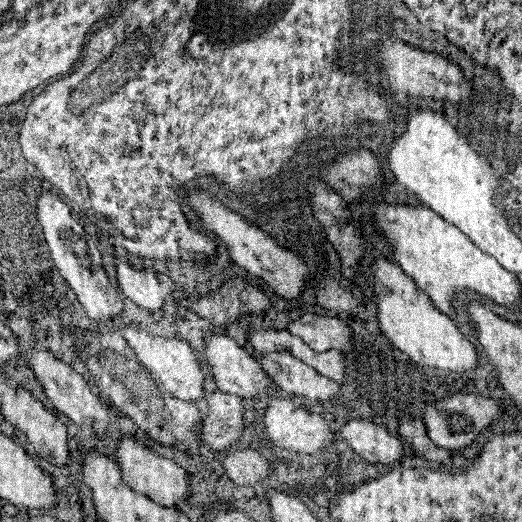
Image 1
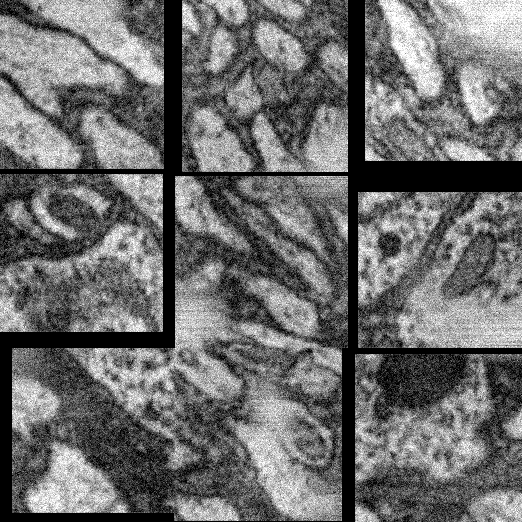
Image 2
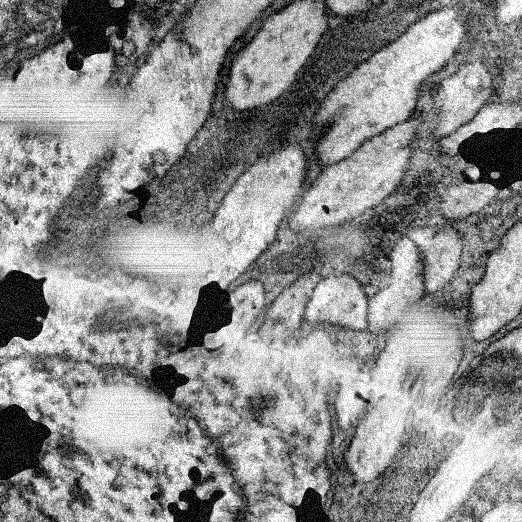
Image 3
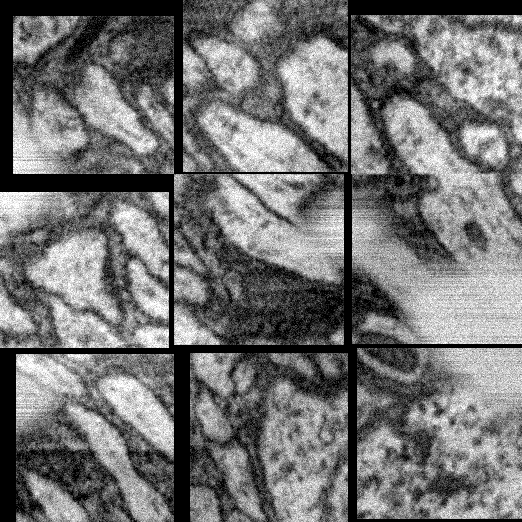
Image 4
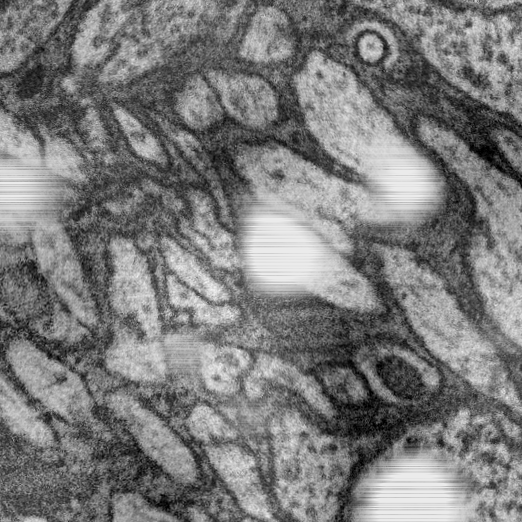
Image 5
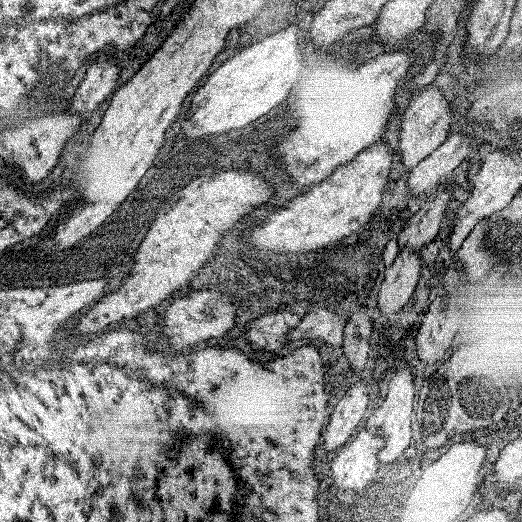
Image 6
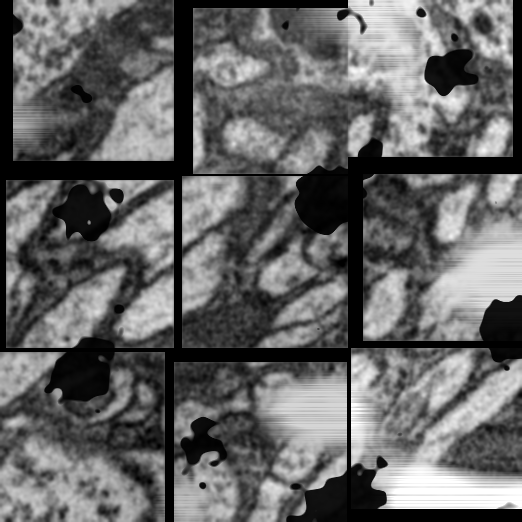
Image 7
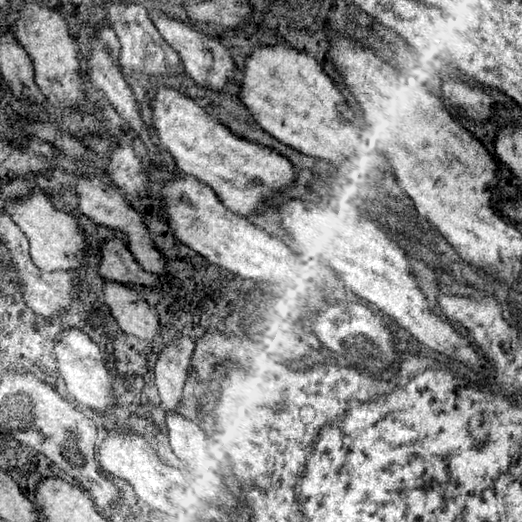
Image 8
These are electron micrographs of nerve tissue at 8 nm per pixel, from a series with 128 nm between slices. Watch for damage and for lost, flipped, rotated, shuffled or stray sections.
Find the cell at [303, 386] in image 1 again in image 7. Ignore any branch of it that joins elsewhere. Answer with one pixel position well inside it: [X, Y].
[300, 336]

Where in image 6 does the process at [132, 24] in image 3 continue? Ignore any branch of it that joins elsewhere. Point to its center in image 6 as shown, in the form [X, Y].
[102, 78]

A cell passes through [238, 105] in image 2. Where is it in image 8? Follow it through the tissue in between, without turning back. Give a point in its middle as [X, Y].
[171, 371]

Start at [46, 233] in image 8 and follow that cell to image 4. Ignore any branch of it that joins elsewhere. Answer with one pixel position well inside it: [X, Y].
[78, 263]

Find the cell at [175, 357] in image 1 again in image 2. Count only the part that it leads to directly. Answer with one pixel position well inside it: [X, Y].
[325, 352]

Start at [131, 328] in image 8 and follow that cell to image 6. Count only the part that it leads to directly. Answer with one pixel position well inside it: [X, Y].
[399, 283]

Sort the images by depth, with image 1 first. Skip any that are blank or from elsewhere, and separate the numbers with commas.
1, 2, 7, 5, 4, 8, 6, 3

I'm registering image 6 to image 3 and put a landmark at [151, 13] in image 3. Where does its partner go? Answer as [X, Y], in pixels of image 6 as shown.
[143, 37]

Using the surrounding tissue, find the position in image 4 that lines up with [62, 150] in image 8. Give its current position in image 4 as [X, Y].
[79, 153]

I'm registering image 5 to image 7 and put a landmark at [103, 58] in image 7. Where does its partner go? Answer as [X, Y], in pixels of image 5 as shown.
[423, 71]

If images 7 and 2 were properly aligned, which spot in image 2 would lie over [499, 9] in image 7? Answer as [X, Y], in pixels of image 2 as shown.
[372, 229]

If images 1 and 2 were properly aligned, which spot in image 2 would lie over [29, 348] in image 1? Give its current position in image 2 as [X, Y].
[184, 352]

